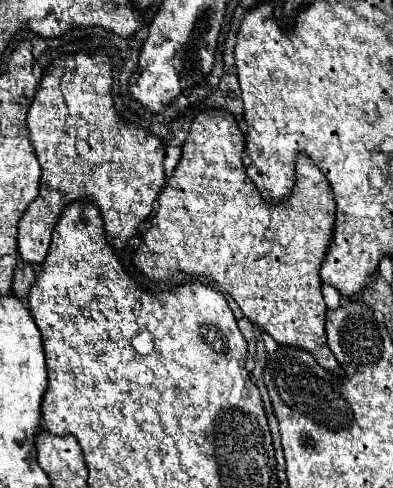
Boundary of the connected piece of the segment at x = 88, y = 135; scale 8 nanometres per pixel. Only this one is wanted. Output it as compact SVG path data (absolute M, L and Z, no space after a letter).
M105 53L95 55L67 55L57 61L45 71L35 99L31 103L27 125L31 131L31 145L35 149L35 155L41 163L41 189L39 197L29 205L23 219L19 221L19 255L29 265L41 265L49 253L51 233L63 213L63 209L69 205L69 201L85 199L93 201L101 217L105 221L105 235L109 245L115 251L121 251L129 245L129 241L139 233L139 225L151 215L153 203L157 195L161 193L165 185L165 147L161 139L143 127L137 127L135 123L125 123L113 105L111 97L111 85L113 85L113 69L111 61Z

